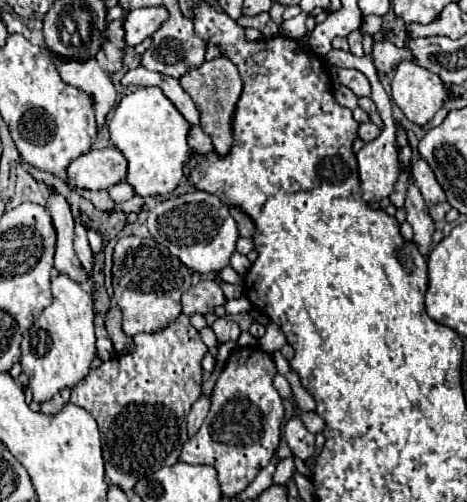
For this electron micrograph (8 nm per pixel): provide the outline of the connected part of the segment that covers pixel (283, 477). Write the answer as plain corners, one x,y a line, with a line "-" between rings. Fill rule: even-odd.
291,457
279,461
279,465
277,465
275,473
273,473
273,483
277,483
277,485
287,483
287,479
293,475
293,469
295,469
295,465
293,465
293,459

